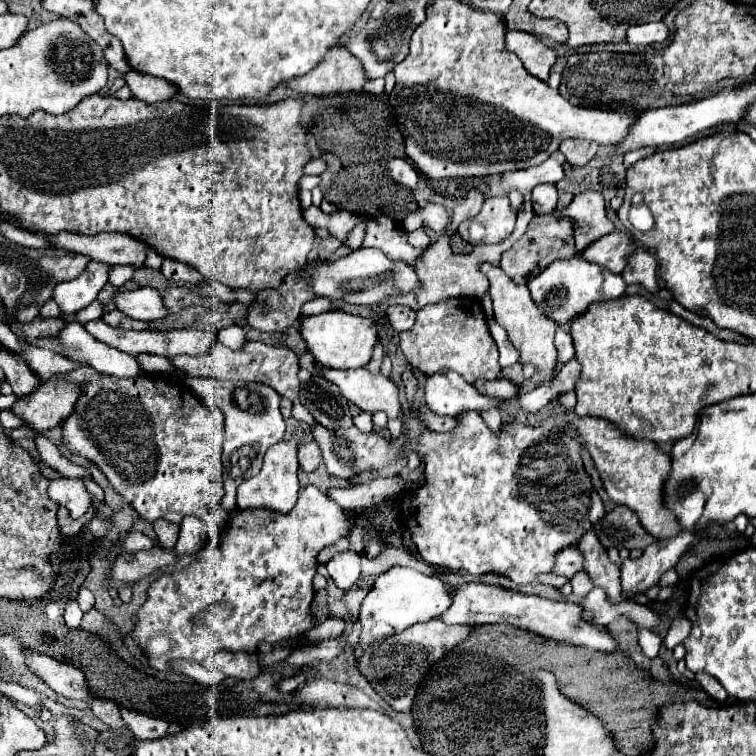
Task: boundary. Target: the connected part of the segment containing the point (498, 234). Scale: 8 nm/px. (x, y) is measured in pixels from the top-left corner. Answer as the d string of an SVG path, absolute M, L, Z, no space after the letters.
M486 198L474 220L482 222L486 228L482 244L500 244L514 230L516 210L510 206L508 198Z

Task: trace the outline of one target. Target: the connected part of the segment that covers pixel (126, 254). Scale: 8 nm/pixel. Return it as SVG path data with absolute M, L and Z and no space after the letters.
M46 234L46 238L52 242L54 248L86 254L98 262L128 264L138 270L144 268L146 244L126 234L96 234L96 236L82 236L82 234L48 236Z

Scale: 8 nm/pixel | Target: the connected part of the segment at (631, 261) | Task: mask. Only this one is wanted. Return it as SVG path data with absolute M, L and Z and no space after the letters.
M636 250L634 254L630 254L628 258L628 266L622 272L622 278L628 284L640 284L650 292L658 292L660 284L658 284L658 276L656 276L656 258L648 252L648 250Z

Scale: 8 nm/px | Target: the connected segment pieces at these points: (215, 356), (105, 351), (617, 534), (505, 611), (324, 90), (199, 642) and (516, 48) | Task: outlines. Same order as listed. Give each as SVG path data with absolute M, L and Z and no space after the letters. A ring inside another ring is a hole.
M218 340L208 354L202 354L202 356L180 354L180 356L168 358L168 362L170 362L174 368L178 368L178 370L182 370L182 372L186 372L188 376L194 376L194 378L212 376L212 378L218 378L218 380L262 382L262 384L274 388L280 396L286 396L286 398L292 400L293 409L291 415L294 419L308 425L316 422L310 412L300 404L300 380L298 380L300 362L298 362L298 356L296 356L290 348L286 348L286 346L274 346L274 344L264 344L264 342L246 340L240 350L230 350L228 346L224 346L224 344Z
M70 322L66 324L66 330L62 330L62 338L58 338L58 352L60 350L64 350L72 360L88 362L100 374L116 378L146 376L146 370L138 364L136 356L98 342L78 322Z
M616 506L602 518L602 522L594 526L594 530L598 530L598 536L602 538L602 544L606 548L616 546L628 550L644 550L646 546L656 542L656 538L642 528L638 514L626 506Z
M478 582L460 584L452 592L454 594L450 608L442 616L438 616L444 624L512 624L558 642L570 642L574 646L590 650L614 652L614 638L606 632L606 628L594 626L592 622L584 620L580 604L550 600L542 596L526 596L514 590Z
M336 46L326 58L302 78L286 82L298 94L346 94L358 92L368 82L362 64L345 46Z
M302 486L298 492L298 502L288 514L280 514L274 510L254 510L254 512L238 512L230 522L222 536L208 540L206 546L200 550L196 562L192 562L188 568L164 574L160 580L152 584L148 590L148 600L140 608L136 616L136 630L134 640L142 646L146 646L148 638L154 634L166 634L172 640L172 650L166 656L160 656L158 660L152 660L152 666L164 672L170 672L168 662L170 660L196 660L204 662L206 656L218 652L218 650L232 650L232 652L256 652L258 644L262 640L274 644L278 640L296 638L310 626L314 626L314 618L310 612L310 604L314 600L314 588L312 578L316 574L316 556L318 552L334 544L338 538L346 536L350 532L352 524L348 514L326 494L322 494L316 486ZM214 602L226 602L234 606L234 612L230 618L226 618L222 624L194 624L192 616L200 614L208 604Z
M508 30L506 32L506 50L514 52L530 70L530 74L548 80L548 72L556 62L556 52L548 44L544 44L538 36L520 32L520 30Z

